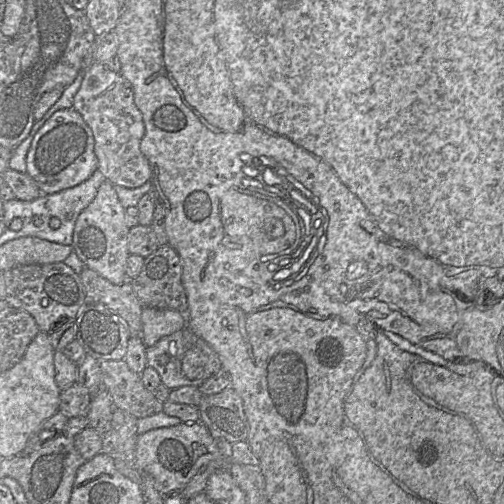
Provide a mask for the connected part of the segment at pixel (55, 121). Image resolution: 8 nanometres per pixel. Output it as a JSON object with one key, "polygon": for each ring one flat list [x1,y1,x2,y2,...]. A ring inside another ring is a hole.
{"polygon":[[74,108,58,110,33,138,26,157,27,172,43,194,53,194,87,180,97,168,91,128]]}

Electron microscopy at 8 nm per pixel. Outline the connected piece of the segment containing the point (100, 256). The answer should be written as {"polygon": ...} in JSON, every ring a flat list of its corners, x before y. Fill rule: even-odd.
{"polygon":[[104,180,95,198,76,220,72,241,73,251,84,267,96,271,115,285,121,285,128,280,126,262,130,255,128,250,129,230,126,224,126,209,118,198,115,186,108,180]]}

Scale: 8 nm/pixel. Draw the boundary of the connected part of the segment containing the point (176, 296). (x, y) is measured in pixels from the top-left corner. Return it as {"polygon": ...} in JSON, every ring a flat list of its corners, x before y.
{"polygon":[[170,245,159,246,145,257,139,275,131,280,132,288,143,307,172,309,187,312,188,300,182,282,182,265,177,251]]}

